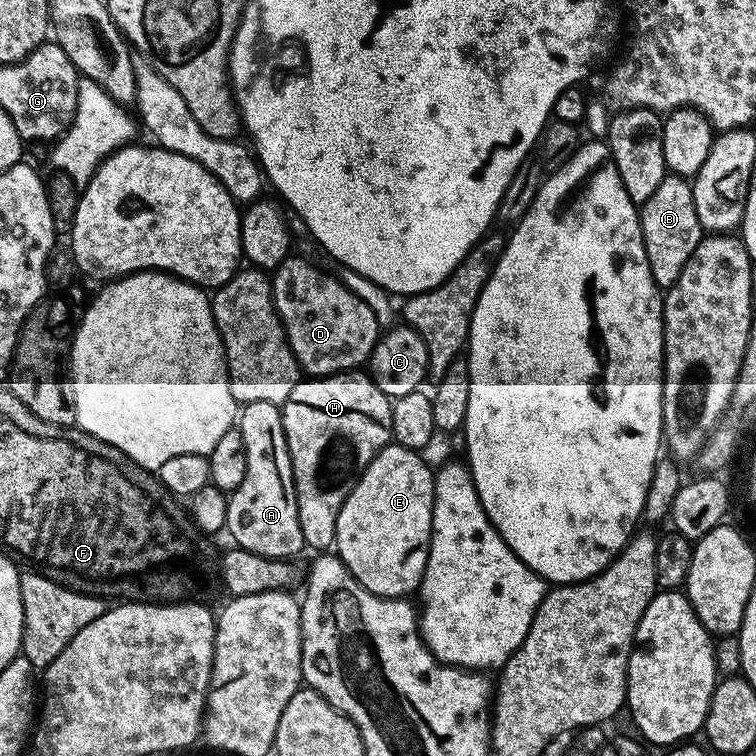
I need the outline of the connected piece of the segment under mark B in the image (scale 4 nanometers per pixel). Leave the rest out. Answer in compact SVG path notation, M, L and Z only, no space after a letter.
M665 175L662 186L650 194L648 201L639 209L640 229L646 246L646 258L654 282L662 290L671 288L682 274L682 266L694 254L698 242L702 239L702 229L698 214L694 210L692 185L683 176Z

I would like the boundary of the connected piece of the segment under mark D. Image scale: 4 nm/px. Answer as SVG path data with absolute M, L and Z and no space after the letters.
M296 254L289 255L287 260L281 262L271 273L270 279L272 301L280 315L290 350L300 364L301 373L312 378L335 376L367 365L368 357L382 335L382 329L375 320L374 310L362 298L358 298L358 294L351 292L333 273L331 276L330 273L315 268L310 261L303 260Z

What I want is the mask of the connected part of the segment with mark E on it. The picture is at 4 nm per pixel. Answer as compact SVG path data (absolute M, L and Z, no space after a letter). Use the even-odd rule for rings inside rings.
M390 442L370 462L370 466L366 466L338 514L335 555L340 557L350 574L354 574L354 578L366 590L379 596L407 597L419 589L420 581L424 578L432 537L433 514L433 469L422 460L419 451Z

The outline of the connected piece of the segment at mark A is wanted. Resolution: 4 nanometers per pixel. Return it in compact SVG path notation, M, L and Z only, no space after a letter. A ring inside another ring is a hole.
M250 402L238 412L238 427L242 440L246 442L246 478L242 486L228 496L227 535L232 535L231 543L254 554L268 556L271 560L296 558L306 545L302 538L302 526L298 522L298 502L294 490L294 470L290 462L290 450L286 446L286 430L282 426L281 405L274 402Z

